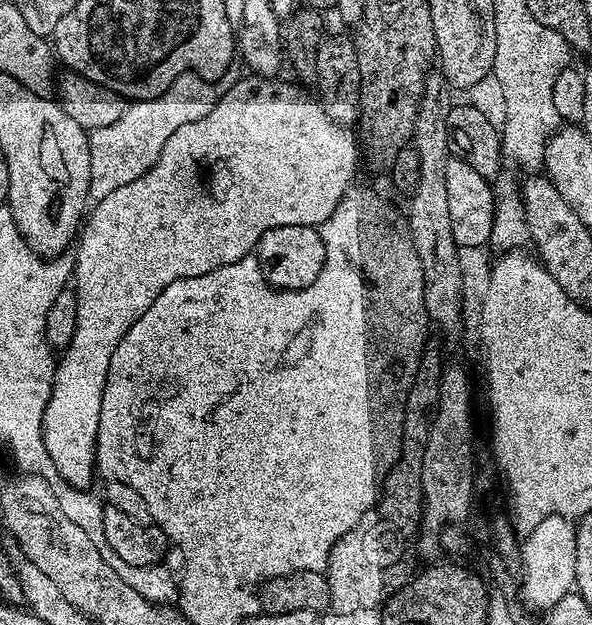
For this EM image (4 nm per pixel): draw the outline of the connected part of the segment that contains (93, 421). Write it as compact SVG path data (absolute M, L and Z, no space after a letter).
M246 76L240 82L235 82L231 90L224 89L219 95L217 104L201 120L193 120L189 124L181 124L169 140L165 140L165 148L161 148L161 156L145 176L137 176L130 184L124 184L122 188L116 188L109 192L109 196L98 199L90 207L85 221L77 235L77 245L73 250L75 260L75 272L73 275L73 289L77 300L77 332L73 332L73 340L69 340L66 350L58 355L55 364L55 379L49 396L49 402L43 416L43 439L47 455L53 460L59 477L69 485L79 490L86 490L97 478L95 469L95 441L97 440L97 428L101 420L101 396L105 392L105 380L109 376L109 360L113 360L113 352L117 352L117 344L149 312L153 300L169 288L169 284L180 282L182 278L189 276L205 276L205 272L213 272L213 268L221 268L225 264L233 264L237 260L248 257L258 247L261 236L273 228L281 228L289 224L298 226L314 226L318 228L322 222L327 222L329 216L333 216L333 208L352 189L355 178L355 169L361 166L361 150L357 145L357 138L351 135L352 131L341 128L333 120L327 118L323 110L323 103L311 98L306 94L306 89L300 88L294 81L278 82L275 76Z

